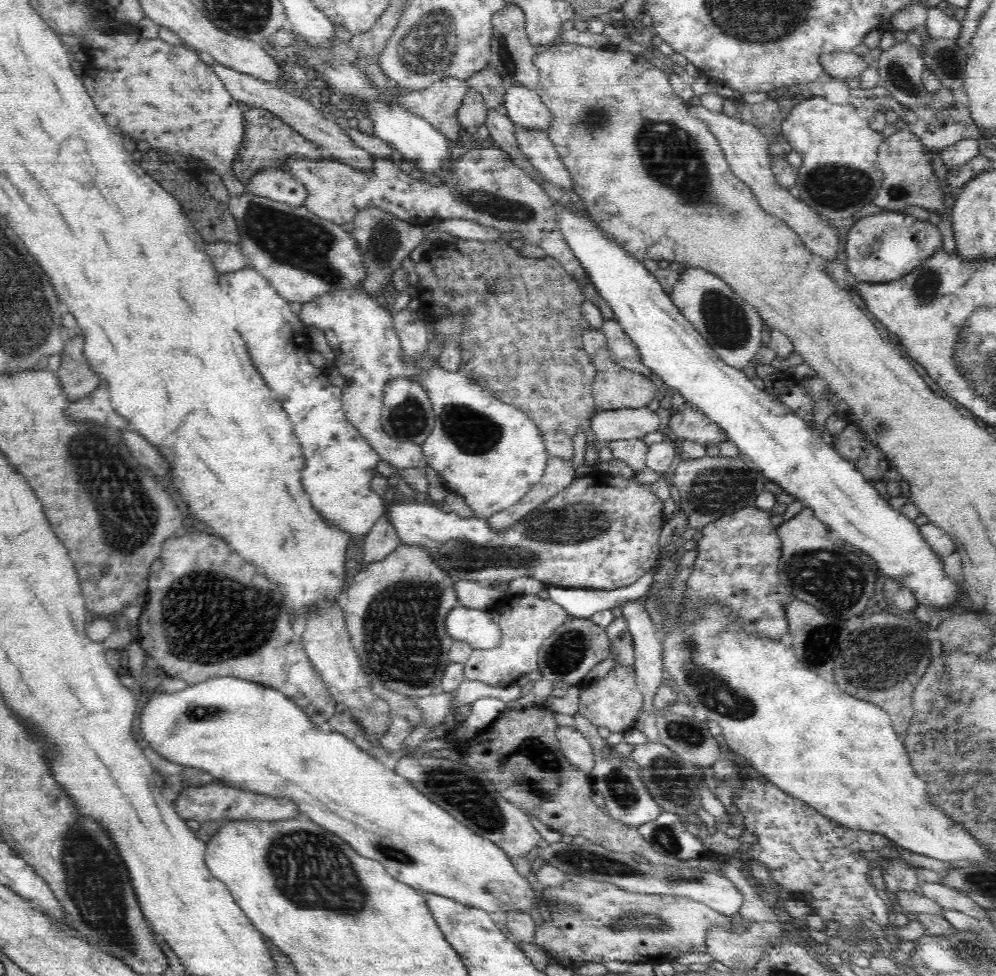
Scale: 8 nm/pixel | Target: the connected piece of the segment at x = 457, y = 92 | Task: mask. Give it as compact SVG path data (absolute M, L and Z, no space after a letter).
M446 77L433 82L428 88L420 91L410 91L404 87L399 90L397 104L404 108L405 112L414 113L417 117L424 118L432 128L448 137L452 142L460 143L458 131L462 128L458 119L458 110L463 104L464 97L468 94L467 81L456 77Z

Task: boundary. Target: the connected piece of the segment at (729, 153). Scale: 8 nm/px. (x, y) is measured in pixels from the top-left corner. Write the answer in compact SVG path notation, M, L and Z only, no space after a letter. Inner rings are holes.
M695 102L689 103L687 109L694 118L706 123L712 134L715 134L728 164L731 166L731 170L735 173L735 177L742 179L751 187L756 199L760 202L760 206L772 215L783 219L788 226L792 226L799 237L803 238L808 250L822 256L822 259L834 260L837 256L838 244L840 244L836 230L826 226L820 220L822 215L818 211L812 210L808 204L804 203L804 200L796 199L796 196L793 196L792 192L788 191L775 178L770 164L772 152L768 149L766 138L756 130L756 127L752 126L752 124L746 124L746 122L740 122L736 118L724 116L722 112L708 110Z

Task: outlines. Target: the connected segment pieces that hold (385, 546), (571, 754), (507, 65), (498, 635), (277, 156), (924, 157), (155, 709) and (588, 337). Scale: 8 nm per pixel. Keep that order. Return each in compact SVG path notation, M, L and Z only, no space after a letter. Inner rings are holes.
M383 513L376 521L364 539L362 565L384 558L400 544L398 533L392 527L387 514Z
M557 727L556 738L568 761L586 771L588 776L595 765L593 748L587 738L576 728Z
M512 3L491 18L491 67L500 73L505 87L520 85L521 88L534 89L539 83L540 73L533 65L534 46L529 43L524 11Z
M456 607L446 616L447 633L467 642L473 649L494 649L502 640L502 630L486 610Z
M245 107L242 115L244 124L243 137L236 150L236 158L232 160L233 177L243 185L254 171L265 167L266 165L287 164L285 156L289 153L299 153L306 157L320 157L323 150L316 143L304 138L304 135L296 132L288 123L280 120L275 114L263 107Z
M909 129L898 130L884 139L879 146L877 163L883 172L883 181L873 204L899 212L908 206L920 206L928 211L939 211L946 204L944 192L930 163L928 152L921 140Z
M210 678L206 682L200 682L194 686L188 686L182 692L176 694L156 694L150 698L148 706L142 710L140 716L140 732L144 736L144 740L148 742L150 747L154 748L158 754L162 755L166 760L175 762L184 766L192 766L202 769L210 773L217 782L225 781L228 786L239 787L242 790L254 791L256 794L286 796L294 799L298 803L299 813L306 814L312 822L320 822L320 826L324 826L326 830L332 830L334 834L340 834L340 838L344 838L358 854L364 854L364 858L372 858L376 862L380 862L398 882L402 882L411 888L422 891L424 894L428 892L444 895L445 898L452 898L456 902L464 904L469 908L478 908L486 913L495 916L497 920L502 920L508 913L519 912L520 910L530 910L534 906L538 906L538 900L534 896L534 890L530 888L530 884L516 872L516 868L512 866L510 855L506 853L491 839L486 839L480 834L476 834L466 824L459 822L458 819L452 818L451 814L444 812L442 808L438 808L434 804L434 800L426 798L416 787L403 776L400 776L395 770L388 770L379 758L374 757L371 753L364 752L359 746L356 746L352 740L346 738L343 734L334 731L321 731L316 724L310 720L310 717L300 708L292 699L282 694L280 691L266 685L240 678Z
M589 326L583 332L583 347L588 353L593 368L596 369L592 382L592 393L596 411L610 411L624 409L625 407L646 407L652 402L657 392L656 385L646 375L622 368L610 358L606 348L606 337L601 328L597 329Z

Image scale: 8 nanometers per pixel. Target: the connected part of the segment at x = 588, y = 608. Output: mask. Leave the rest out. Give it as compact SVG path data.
M650 568L634 584L614 590L549 586L547 591L551 601L559 603L567 611L568 616L589 618L596 612L617 607L628 601L638 600L652 586L654 574L656 574L656 570Z

